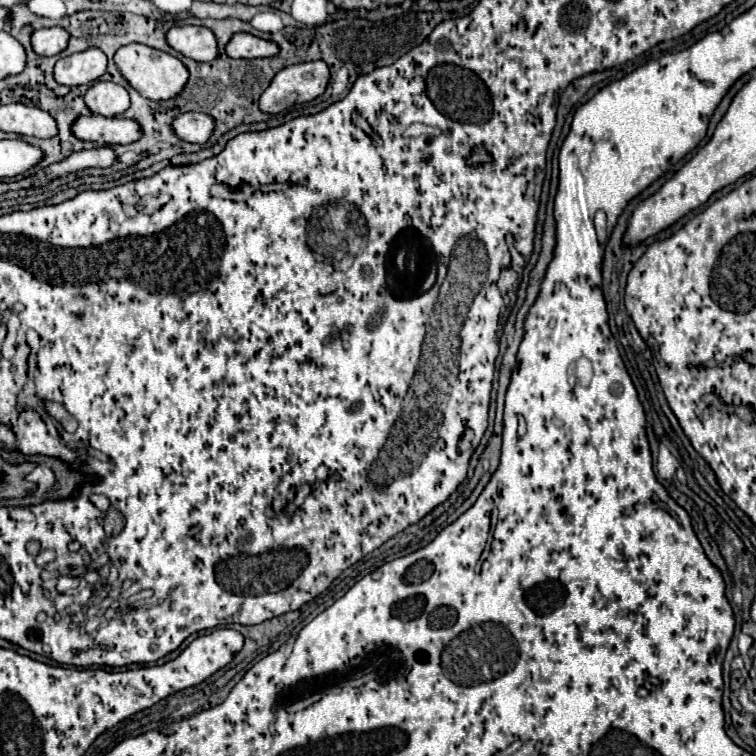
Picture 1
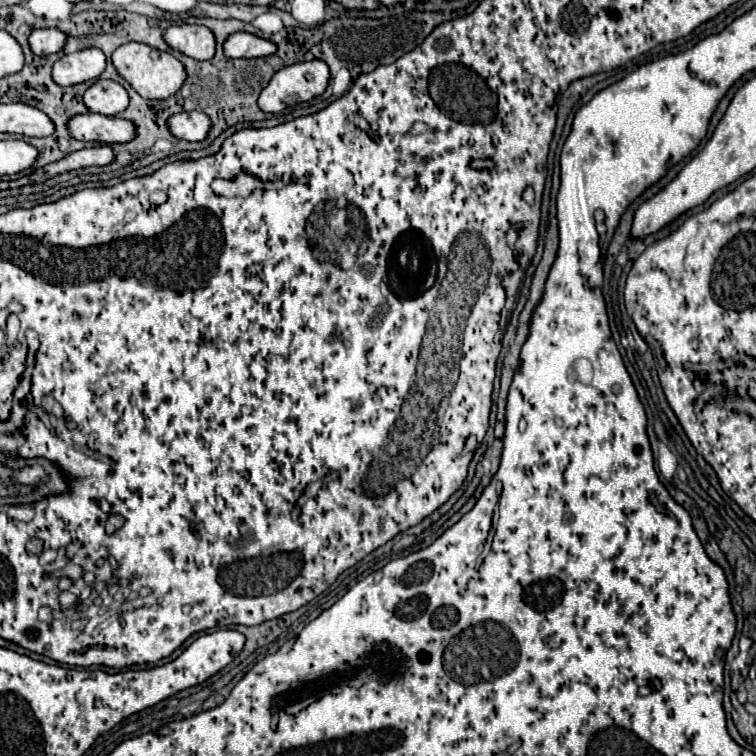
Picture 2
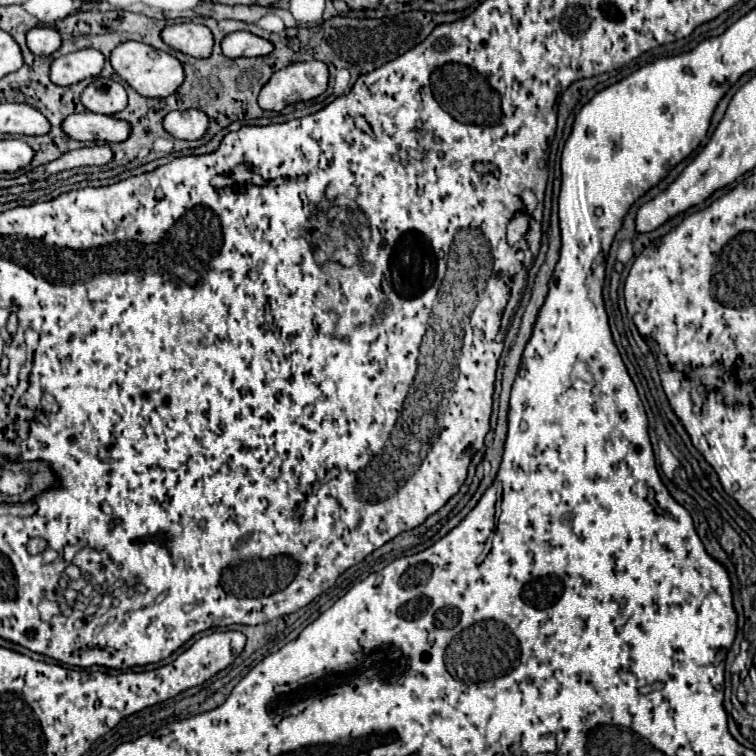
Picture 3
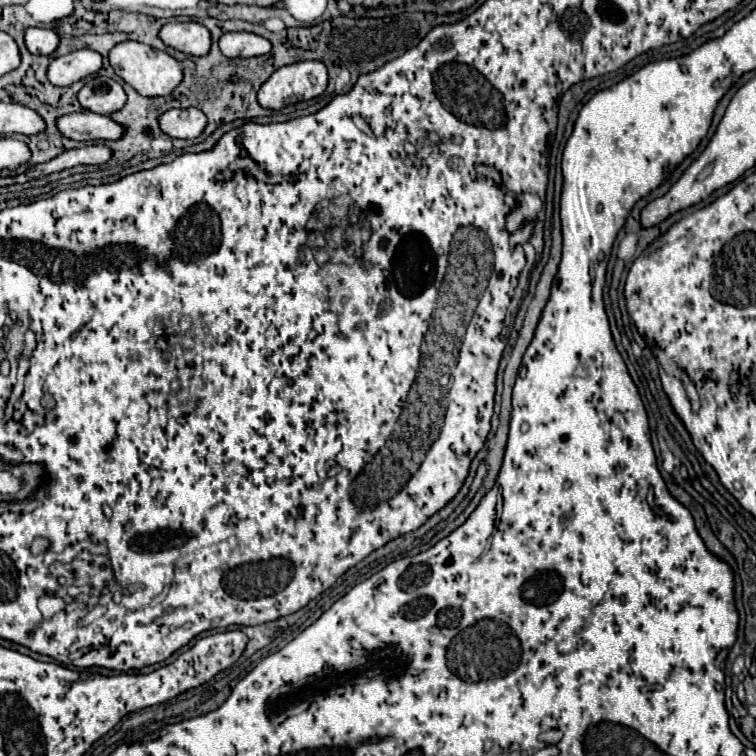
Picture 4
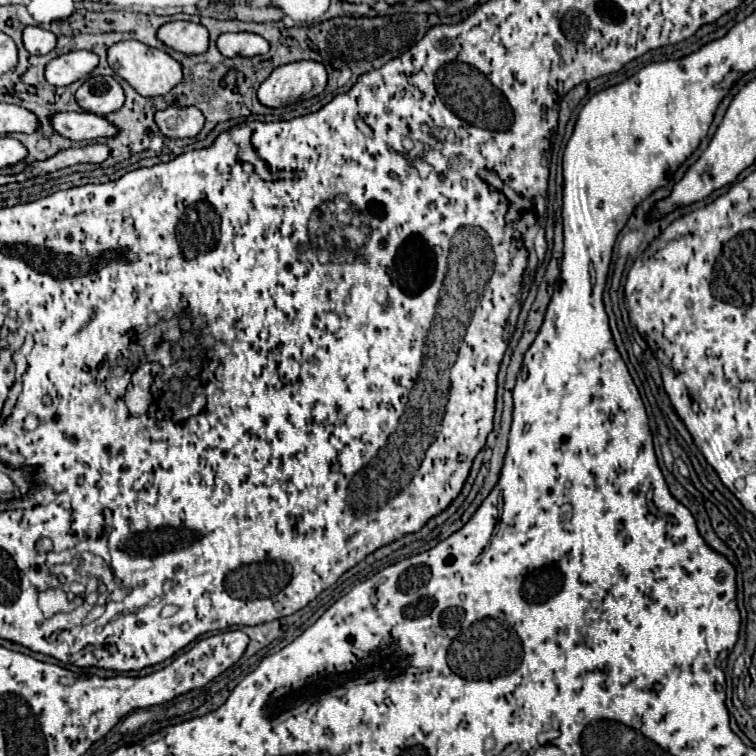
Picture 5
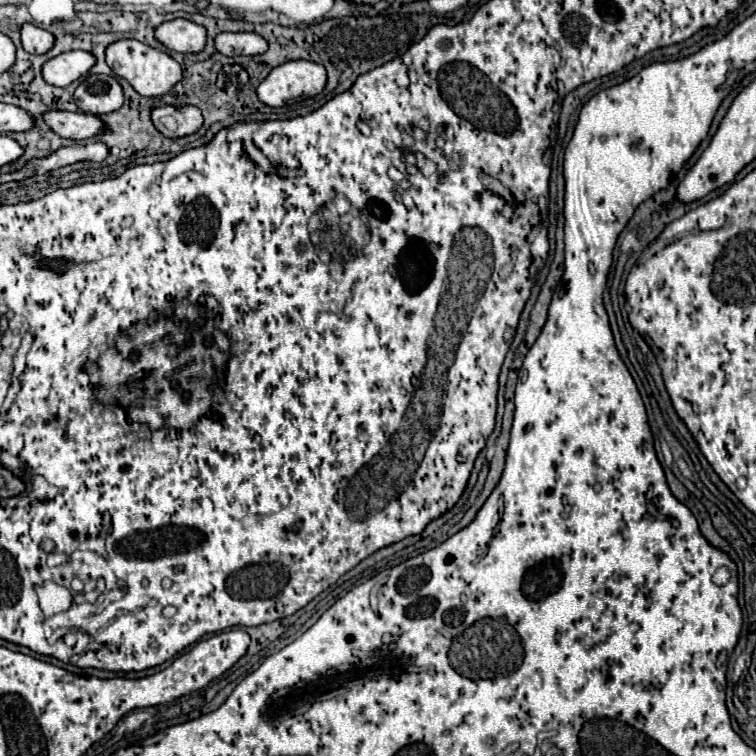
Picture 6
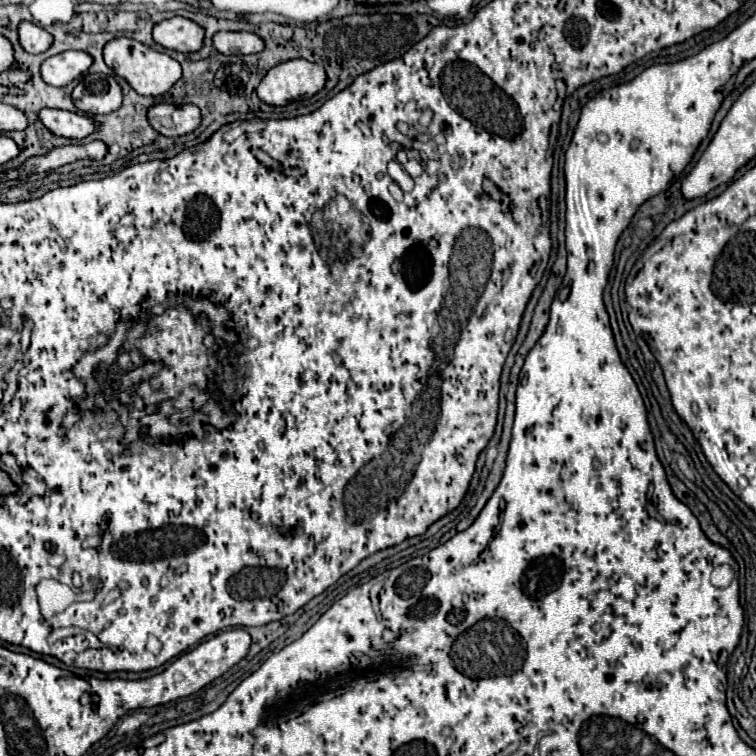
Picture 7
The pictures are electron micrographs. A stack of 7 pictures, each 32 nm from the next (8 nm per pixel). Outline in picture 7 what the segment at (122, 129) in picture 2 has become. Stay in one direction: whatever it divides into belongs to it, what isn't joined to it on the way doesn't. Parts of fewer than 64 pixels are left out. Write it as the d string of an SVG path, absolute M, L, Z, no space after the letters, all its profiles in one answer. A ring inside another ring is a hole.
M44 108L40 112L40 120L56 136L74 138L74 140L86 138L92 132L96 132L96 128L98 128L98 122L90 116L66 112L66 110L56 110L56 108Z

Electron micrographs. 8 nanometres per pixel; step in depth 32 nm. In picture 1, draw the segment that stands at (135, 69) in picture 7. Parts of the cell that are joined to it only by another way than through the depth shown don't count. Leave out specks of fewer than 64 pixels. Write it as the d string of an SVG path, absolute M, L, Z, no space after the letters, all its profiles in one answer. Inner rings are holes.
M126 44L122 46L116 56L114 56L114 62L116 66L120 68L122 76L128 80L128 84L144 98L148 100L170 100L170 98L176 98L186 82L188 82L188 68L174 56L166 54L166 52L160 52L156 48L150 48L150 46L144 46L144 44Z

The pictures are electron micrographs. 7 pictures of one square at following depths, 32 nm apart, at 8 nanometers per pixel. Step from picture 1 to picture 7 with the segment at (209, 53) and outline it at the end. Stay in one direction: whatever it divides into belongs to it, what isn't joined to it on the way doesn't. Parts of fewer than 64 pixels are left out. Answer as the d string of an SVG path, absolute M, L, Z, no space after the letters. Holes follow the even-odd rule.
M174 16L156 24L152 36L164 48L184 54L198 52L204 46L204 28L182 16Z

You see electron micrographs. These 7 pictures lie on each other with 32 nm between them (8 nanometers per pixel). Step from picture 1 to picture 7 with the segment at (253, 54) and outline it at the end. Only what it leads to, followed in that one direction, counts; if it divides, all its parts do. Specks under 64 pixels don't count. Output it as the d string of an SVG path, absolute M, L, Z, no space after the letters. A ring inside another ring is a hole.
M218 32L214 36L214 48L220 54L258 54L266 48L264 40L252 32Z

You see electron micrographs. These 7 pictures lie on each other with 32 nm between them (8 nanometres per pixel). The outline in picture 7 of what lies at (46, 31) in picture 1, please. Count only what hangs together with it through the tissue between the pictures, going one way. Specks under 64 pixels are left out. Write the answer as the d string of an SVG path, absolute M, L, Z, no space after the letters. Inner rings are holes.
M20 22L20 28L18 28L18 34L20 34L20 44L26 52L30 54L40 54L40 52L46 52L50 46L52 46L52 34L46 32L44 28L32 24L32 22Z

